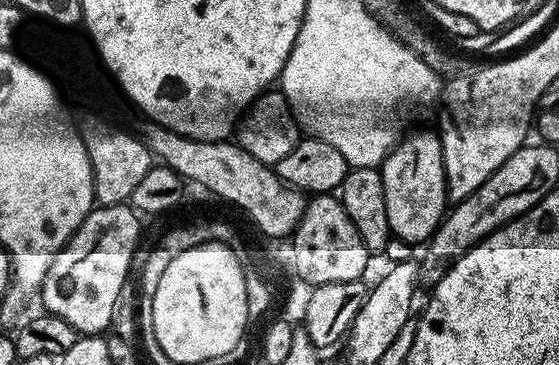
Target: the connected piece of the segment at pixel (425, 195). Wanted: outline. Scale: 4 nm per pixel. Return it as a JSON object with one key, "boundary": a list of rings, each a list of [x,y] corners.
{"boundary":[[[435,131],[410,132],[392,149],[379,170],[386,190],[386,218],[390,218],[393,237],[408,244],[420,244],[423,240],[431,241],[432,233],[446,215],[448,187],[439,135]]]}

